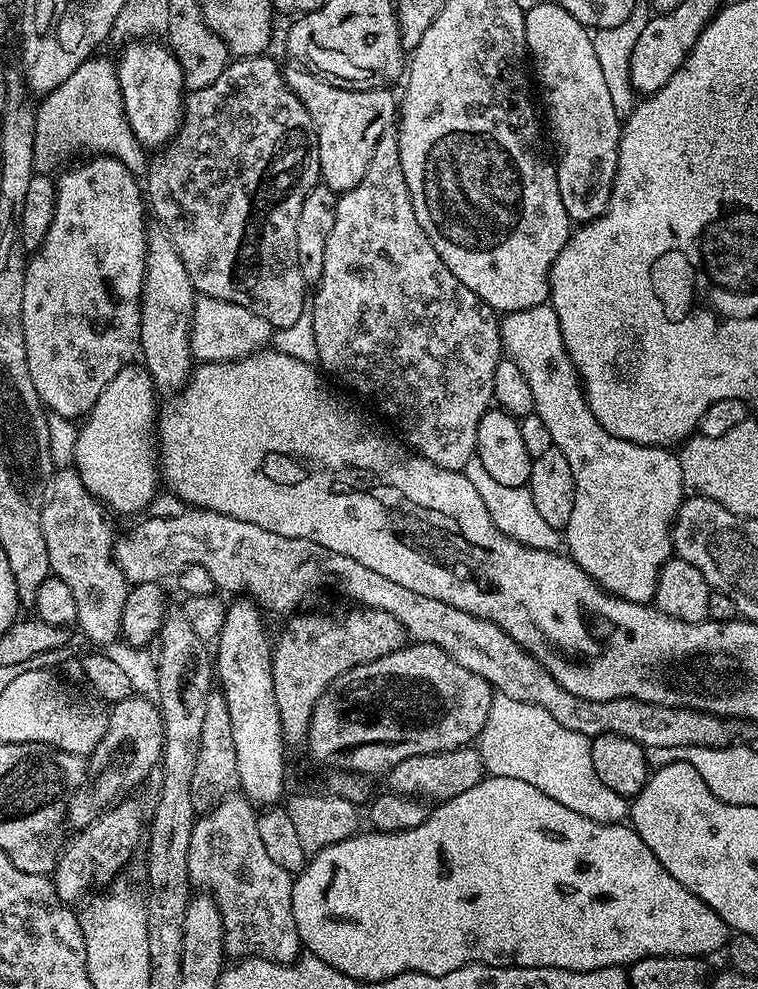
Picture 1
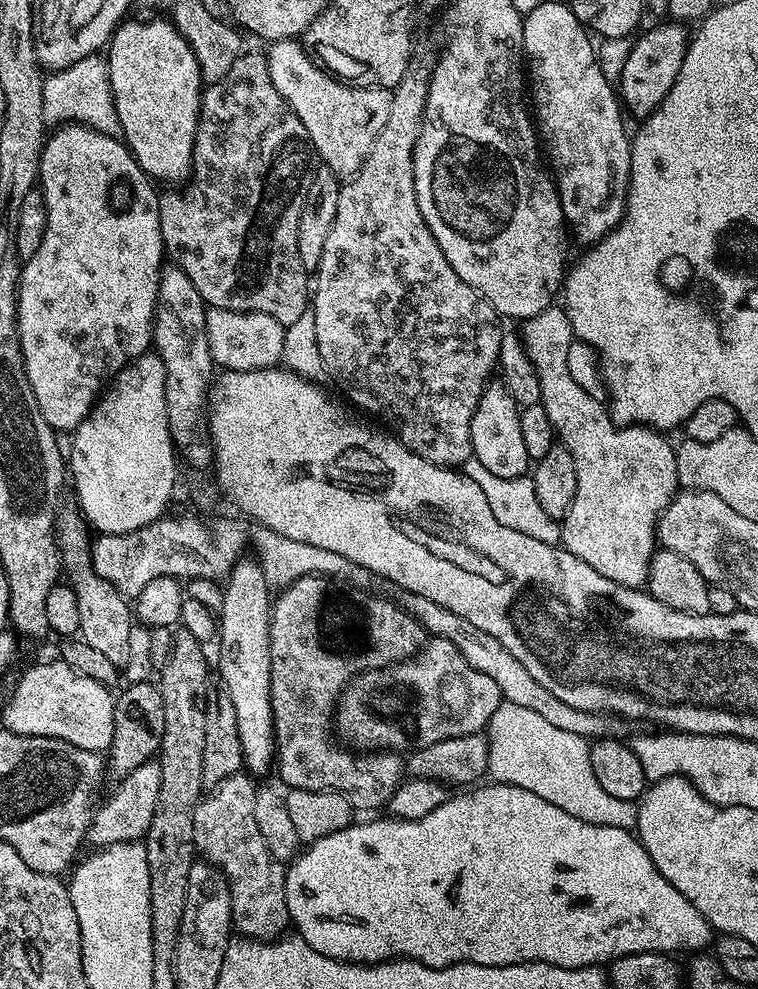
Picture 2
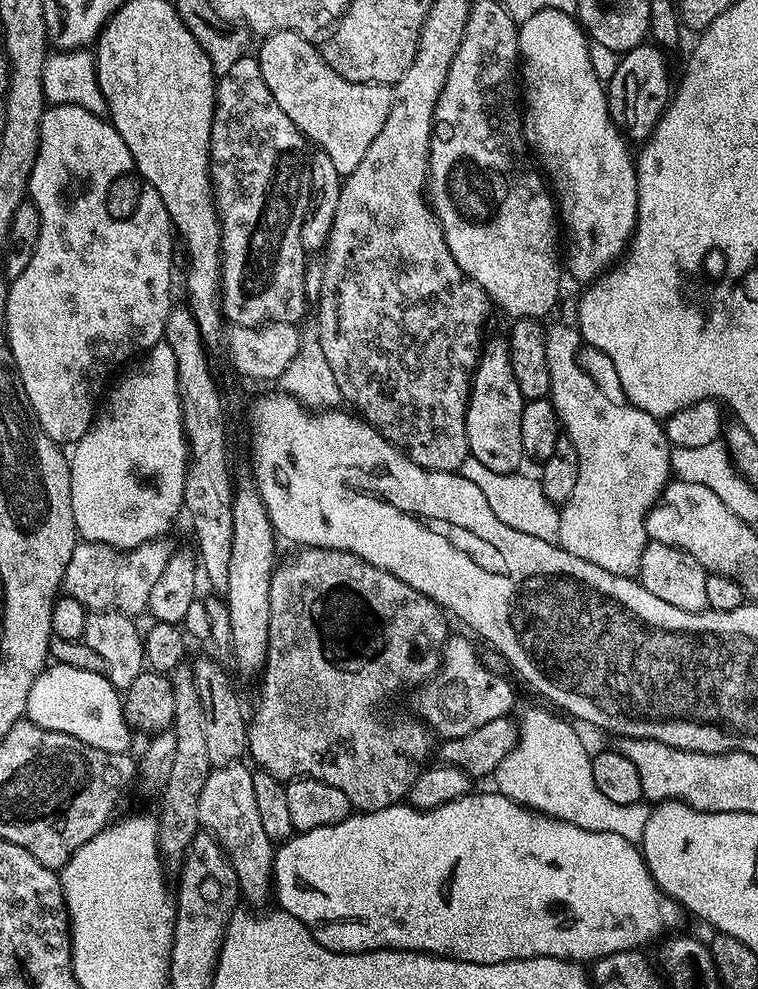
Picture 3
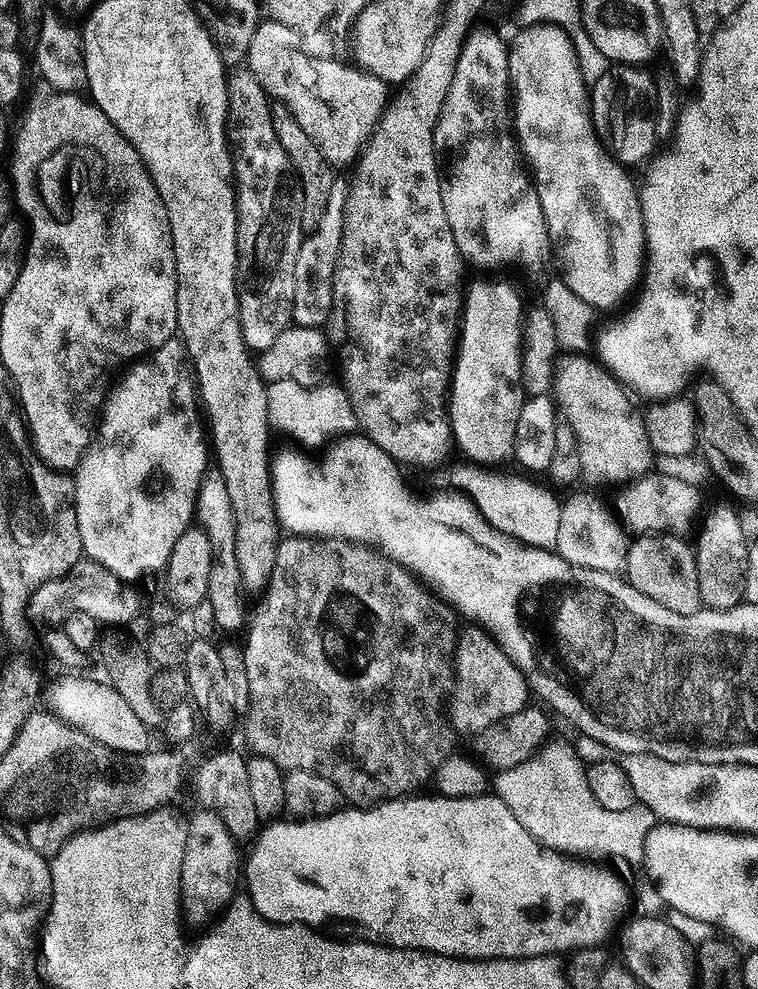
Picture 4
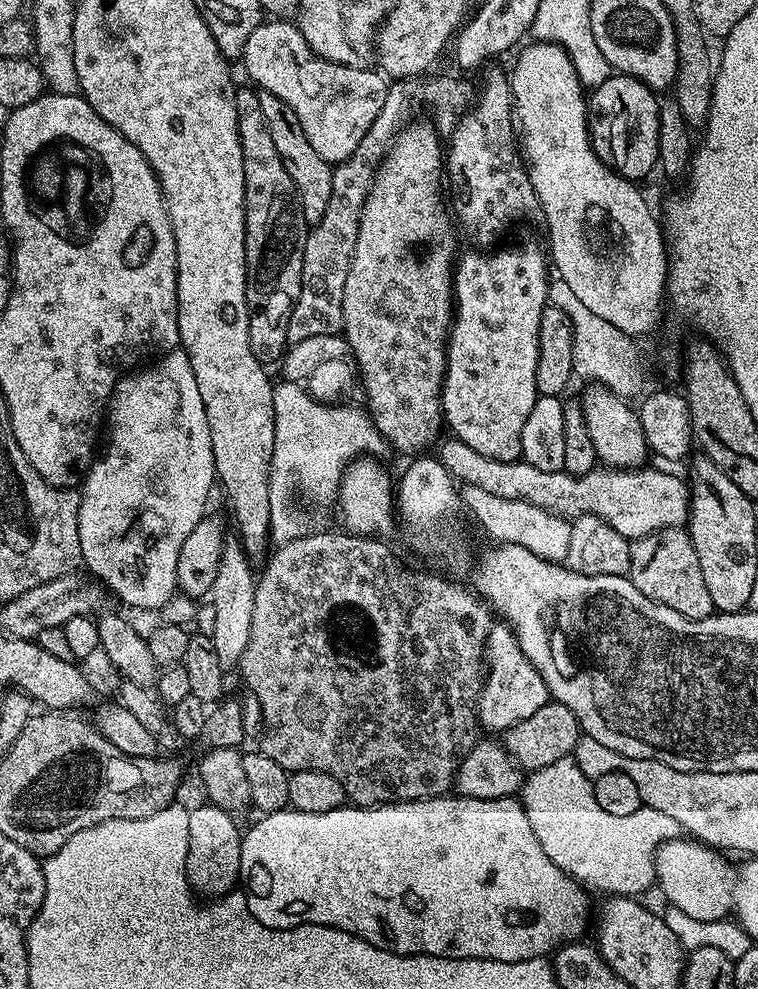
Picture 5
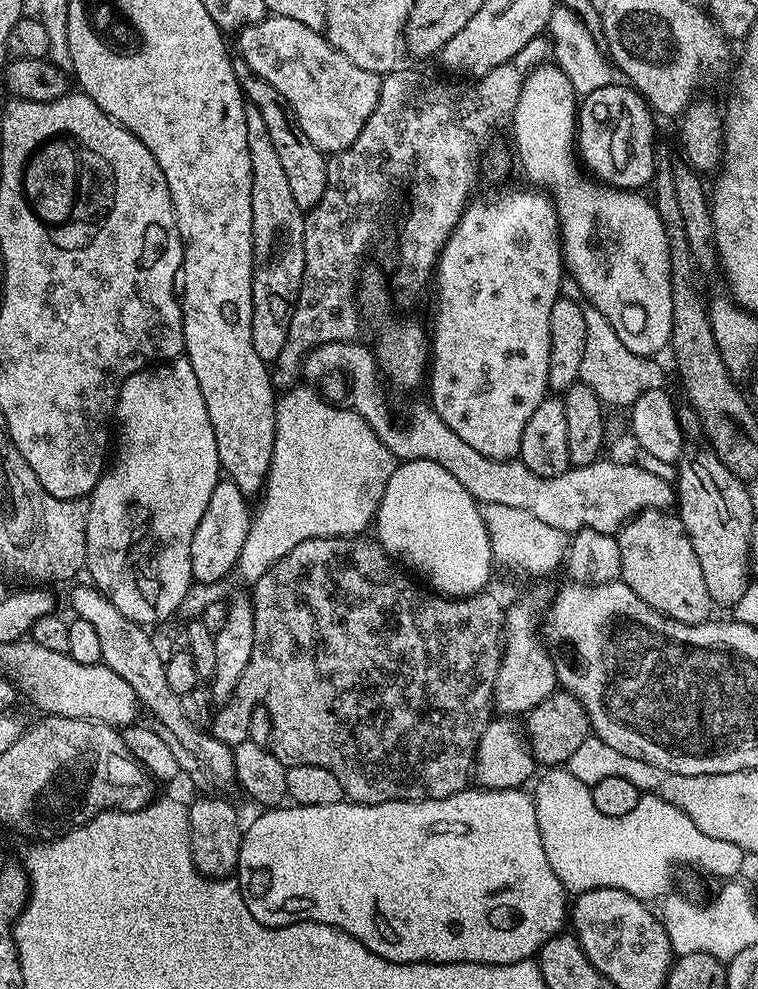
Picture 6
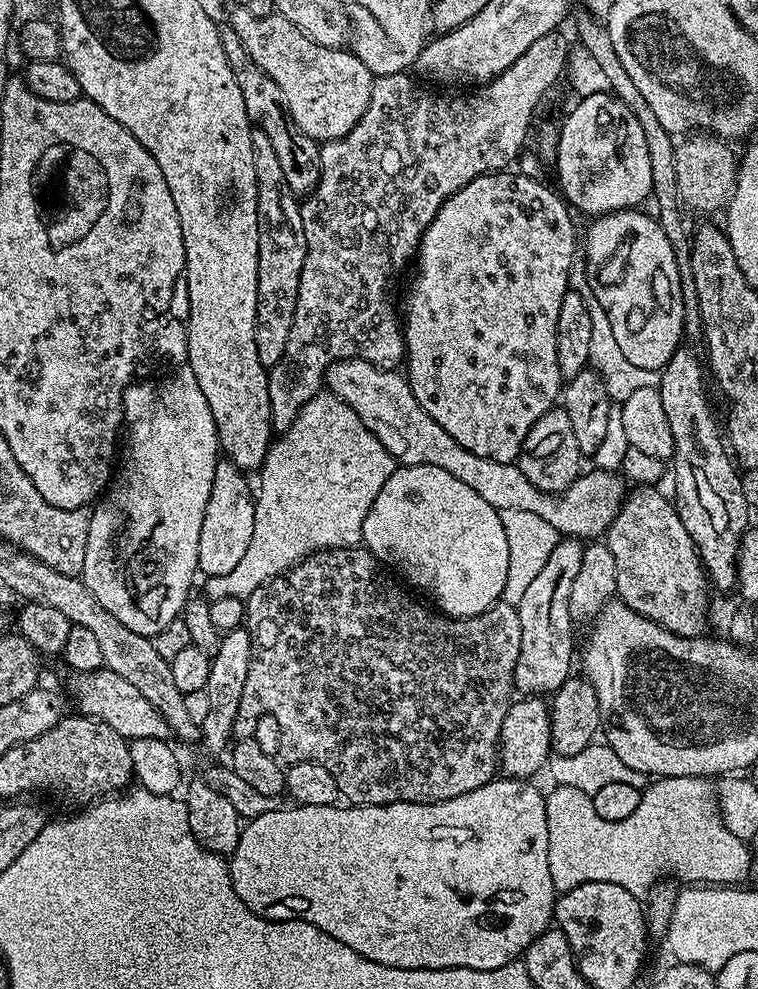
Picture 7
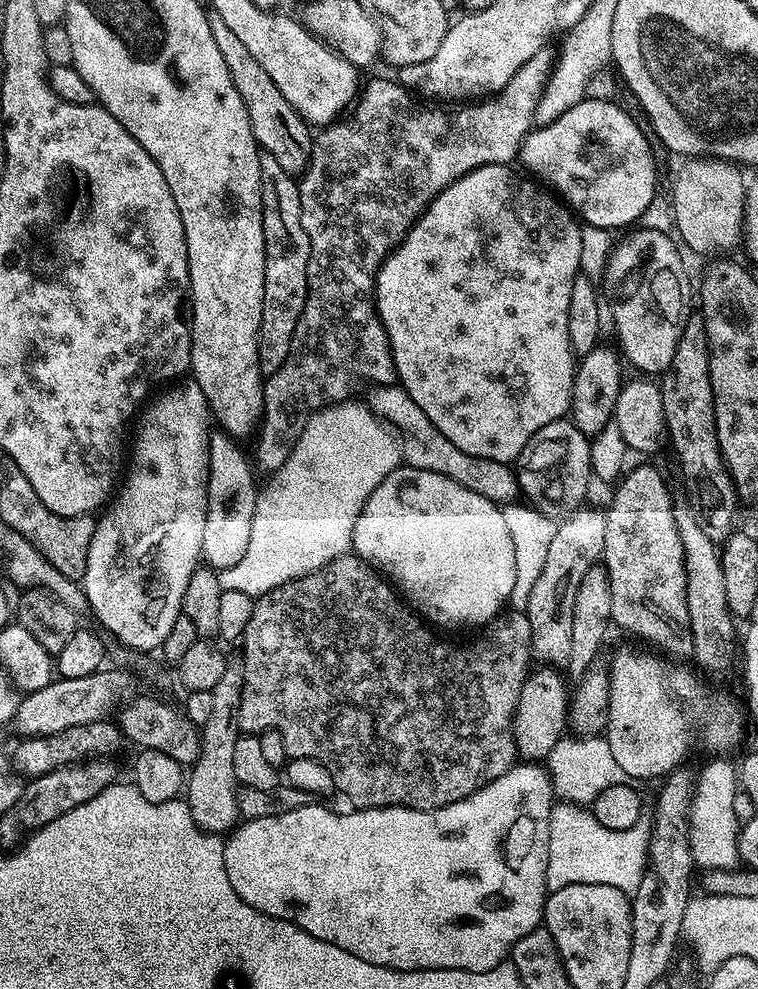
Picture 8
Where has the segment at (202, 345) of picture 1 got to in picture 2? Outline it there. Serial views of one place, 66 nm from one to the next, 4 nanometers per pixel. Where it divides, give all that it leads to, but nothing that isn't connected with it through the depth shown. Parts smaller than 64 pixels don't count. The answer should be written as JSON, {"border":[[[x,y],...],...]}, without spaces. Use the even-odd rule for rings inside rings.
{"border":[[[208,308],[206,338],[213,365],[230,372],[275,368],[284,358],[284,330],[285,325],[280,324],[278,318],[270,318],[270,314]]]}

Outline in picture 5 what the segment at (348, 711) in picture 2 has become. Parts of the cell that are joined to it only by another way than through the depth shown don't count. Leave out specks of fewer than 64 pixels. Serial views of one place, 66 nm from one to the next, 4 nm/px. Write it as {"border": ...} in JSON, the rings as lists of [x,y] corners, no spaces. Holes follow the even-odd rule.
{"border":[[[500,624],[493,625],[483,648],[484,656],[488,659],[488,673],[487,670],[483,673],[482,683],[478,688],[478,695],[474,701],[474,716],[478,724],[480,720],[482,727],[496,732],[492,734],[500,734],[504,729],[520,722],[522,718],[528,718],[530,714],[534,714],[534,710],[542,710],[549,704],[550,697],[546,682],[542,682],[542,674],[529,662],[526,654],[522,654],[511,628]]]}

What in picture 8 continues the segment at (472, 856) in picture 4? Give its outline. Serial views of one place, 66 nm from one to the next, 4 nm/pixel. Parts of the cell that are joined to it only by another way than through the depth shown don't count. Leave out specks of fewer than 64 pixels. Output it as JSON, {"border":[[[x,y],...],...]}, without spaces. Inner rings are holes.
{"border":[[[520,762],[508,769],[506,774],[494,778],[485,788],[479,788],[474,794],[462,798],[453,804],[447,804],[434,810],[414,810],[413,808],[361,808],[348,812],[331,812],[323,808],[323,803],[314,802],[290,814],[278,814],[274,818],[244,820],[224,840],[224,861],[226,878],[234,886],[234,894],[242,898],[254,910],[279,920],[288,920],[298,925],[306,934],[322,938],[350,954],[362,958],[379,968],[393,968],[396,972],[417,972],[431,968],[446,970],[466,970],[467,972],[485,972],[505,963],[509,959],[512,947],[518,938],[526,938],[530,930],[541,927],[544,918],[544,901],[548,898],[548,823],[552,813],[554,793],[548,773],[539,763]]]}

